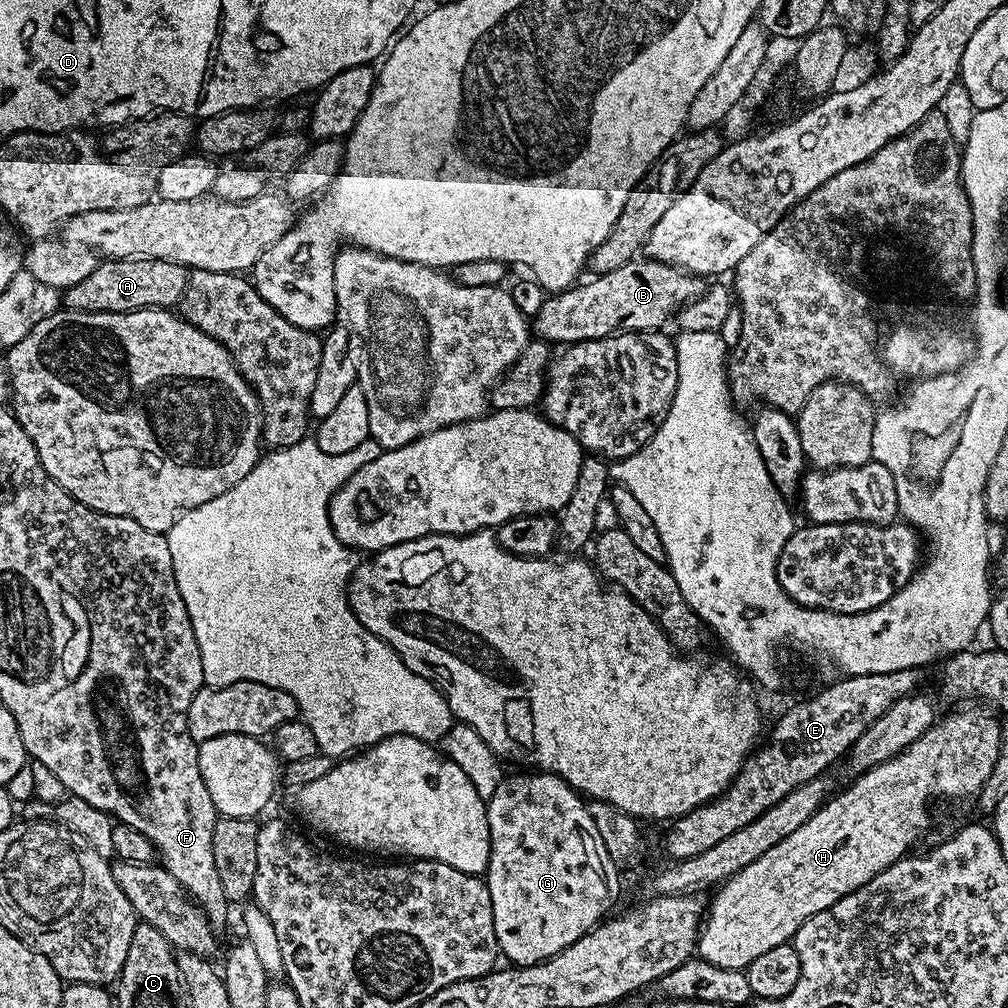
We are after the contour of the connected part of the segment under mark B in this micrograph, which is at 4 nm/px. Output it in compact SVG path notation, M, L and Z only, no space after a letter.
M647 258L631 260L618 270L610 270L610 274L593 275L591 279L589 284L577 282L572 287L545 299L542 310L538 310L534 318L534 332L539 339L548 341L552 346L567 346L614 336L617 332L654 332L663 329L663 324L667 320L671 321L683 304L694 302L694 298L701 296L706 287L703 276Z

